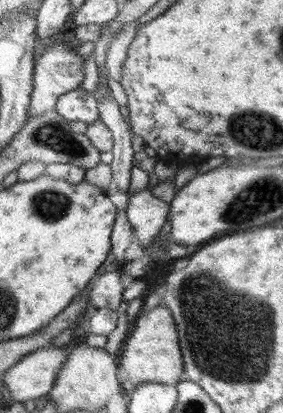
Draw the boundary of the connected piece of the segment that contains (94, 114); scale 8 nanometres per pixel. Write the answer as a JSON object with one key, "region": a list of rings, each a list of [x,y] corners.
{"region":[[[79,86],[75,90],[61,94],[54,107],[65,120],[81,120],[88,125],[98,121],[97,103],[93,92],[85,91]]]}

